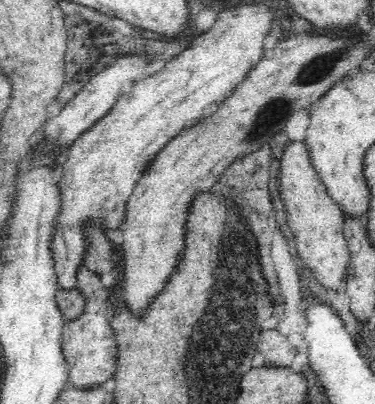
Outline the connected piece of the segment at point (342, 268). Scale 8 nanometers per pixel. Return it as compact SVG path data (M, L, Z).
M292 142L280 157L281 188L278 201L285 203L287 224L295 237L298 255L314 274L318 283L339 292L347 285L351 253L343 229L344 212L325 190L308 161L302 142Z

